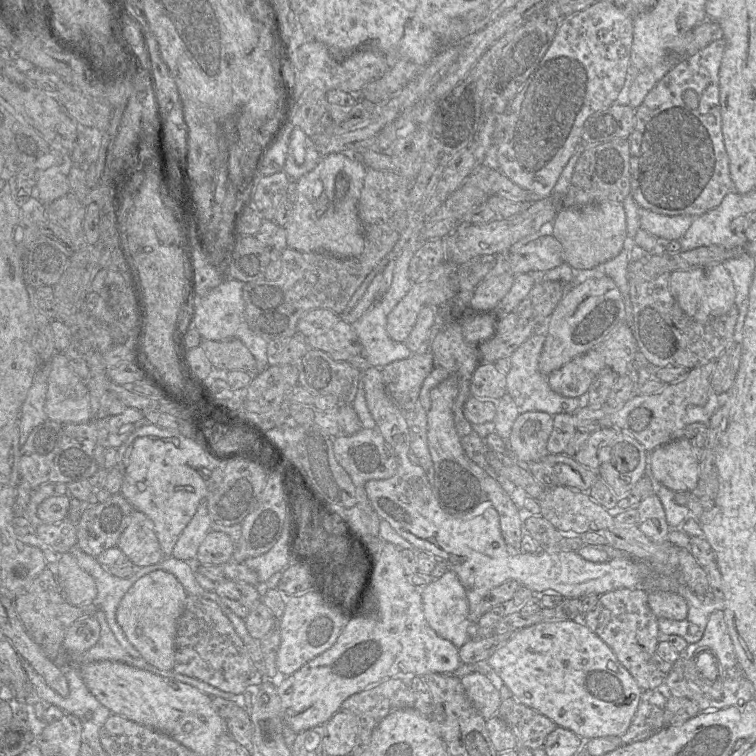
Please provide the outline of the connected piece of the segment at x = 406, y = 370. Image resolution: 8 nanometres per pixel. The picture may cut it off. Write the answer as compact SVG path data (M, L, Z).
M422 351L381 368L385 392L403 412L415 407L423 381L433 366L432 352Z

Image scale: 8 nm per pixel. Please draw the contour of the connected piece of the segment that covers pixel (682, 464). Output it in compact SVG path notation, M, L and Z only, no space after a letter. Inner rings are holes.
M680 438L649 453L655 478L674 492L692 492L700 475L697 453L688 439Z

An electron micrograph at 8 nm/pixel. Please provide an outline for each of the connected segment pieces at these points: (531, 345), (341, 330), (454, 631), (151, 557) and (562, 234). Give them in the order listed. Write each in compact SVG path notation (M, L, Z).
M538 332L522 343L510 356L511 369L506 373L507 394L514 400L520 413L540 411L552 416L556 414L573 414L583 405L576 397L563 397L554 392L548 384L548 375L539 369L539 359L546 339L545 332Z
M343 320L328 331L307 339L310 349L322 350L337 361L348 361L361 355L362 346L352 325Z
M453 570L447 571L440 578L422 588L419 588L422 597L424 616L429 626L442 638L449 640L456 647L461 647L470 639L468 627L470 625L470 605L466 590Z
M135 509L116 547L137 567L157 564L166 557L157 539L153 521Z
M598 202L561 209L552 221L552 236L563 247L563 262L573 269L589 269L606 262L623 249L628 237L626 214L620 202Z

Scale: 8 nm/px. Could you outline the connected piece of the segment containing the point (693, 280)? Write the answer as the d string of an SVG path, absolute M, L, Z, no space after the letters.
M723 264L672 271L669 289L681 309L698 322L709 322L714 317L726 314L735 307L735 287Z

